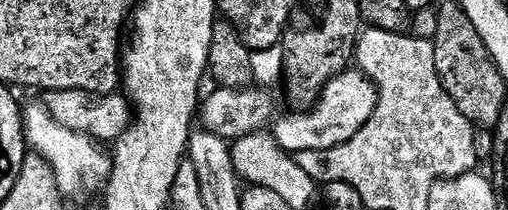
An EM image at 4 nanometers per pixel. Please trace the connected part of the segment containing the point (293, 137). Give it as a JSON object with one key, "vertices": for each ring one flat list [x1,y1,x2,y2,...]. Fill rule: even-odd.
{"vertices":[[360,68,345,70,349,77,341,73,330,78,316,98,317,106,310,113,297,113,294,117,285,117,272,130,273,137,283,152,296,155,312,149,333,149,337,141,340,145,350,141,361,128,369,122,369,116,377,106,377,87]]}

